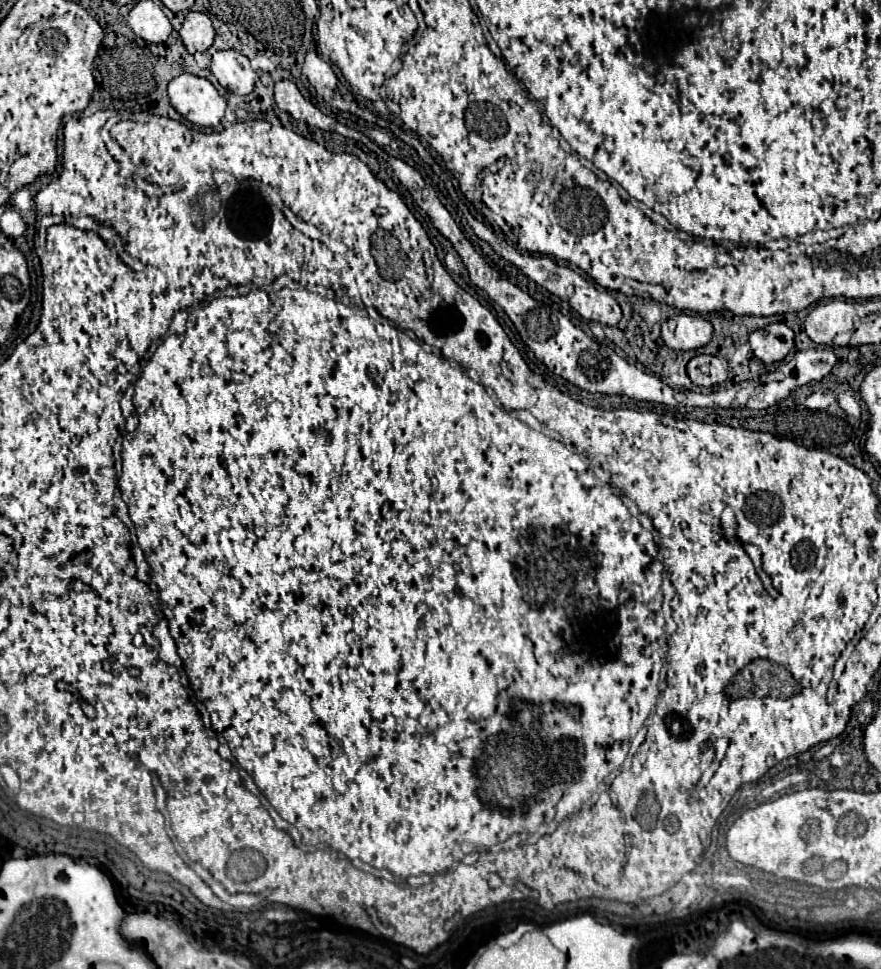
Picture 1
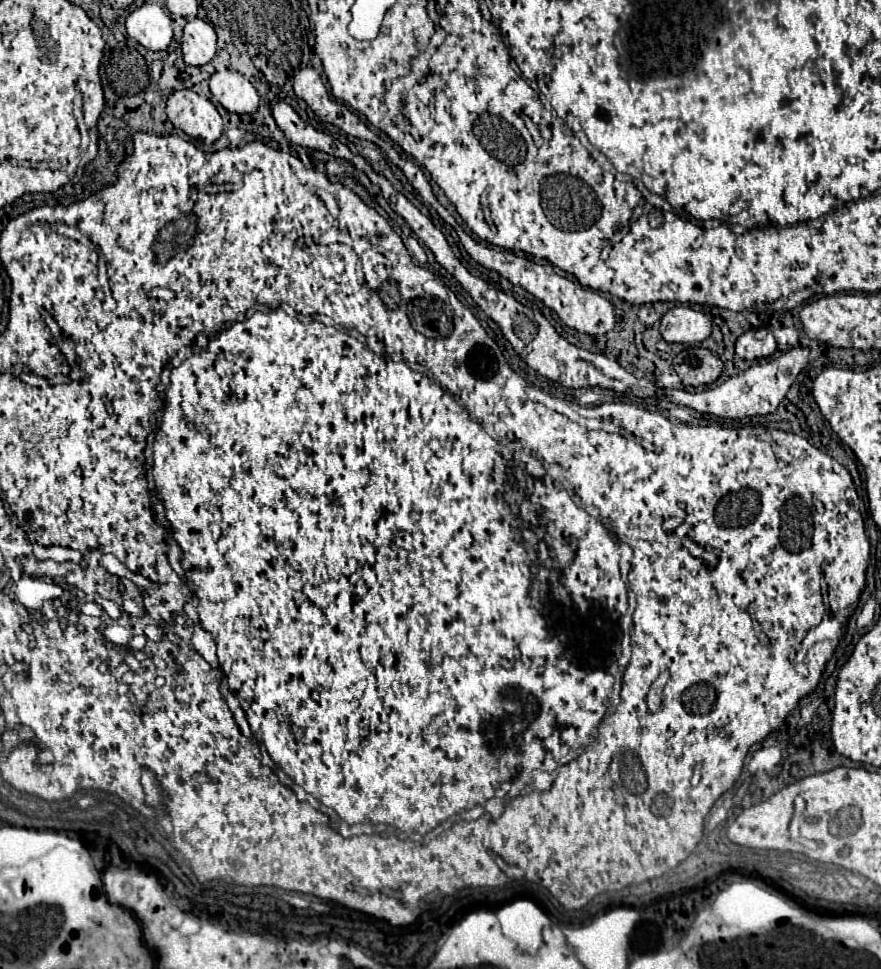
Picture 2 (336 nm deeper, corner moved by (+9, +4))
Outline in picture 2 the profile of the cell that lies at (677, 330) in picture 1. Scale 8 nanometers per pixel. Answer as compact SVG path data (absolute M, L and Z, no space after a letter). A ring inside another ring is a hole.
M676 305L660 321L660 333L668 343L702 343L710 337L712 321L690 307Z

